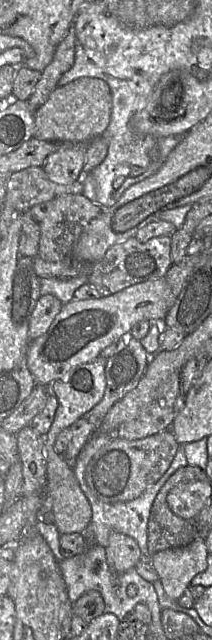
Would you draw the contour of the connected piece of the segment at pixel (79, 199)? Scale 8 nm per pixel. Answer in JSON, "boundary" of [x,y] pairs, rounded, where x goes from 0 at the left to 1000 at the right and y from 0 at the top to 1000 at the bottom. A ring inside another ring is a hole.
{"boundary":[[[325,303],[189,317],[132,328],[189,356],[179,395],[156,420],[184,434],[325,436],[373,431],[420,433],[443,413],[377,408],[344,400],[344,388],[425,347],[467,339],[481,325],[387,303]]]}

